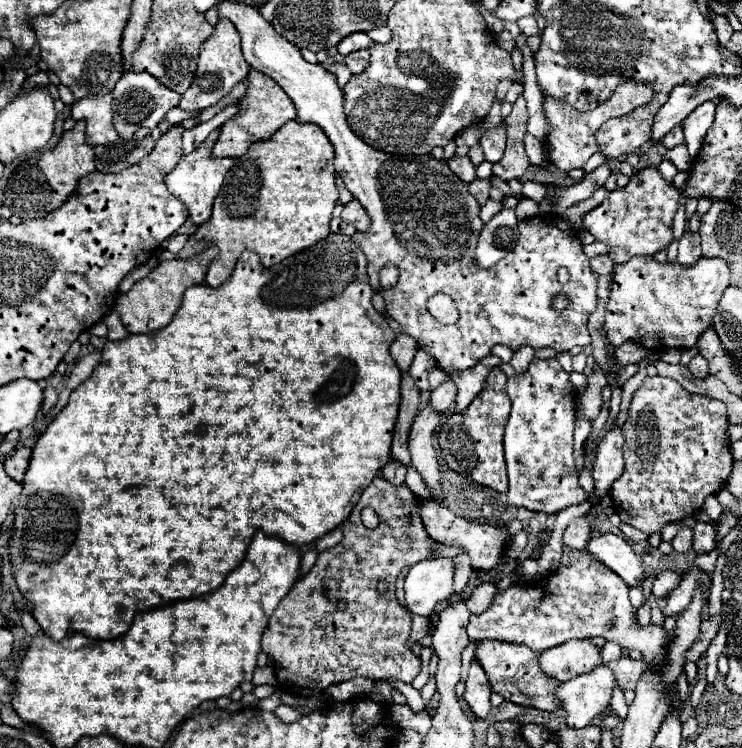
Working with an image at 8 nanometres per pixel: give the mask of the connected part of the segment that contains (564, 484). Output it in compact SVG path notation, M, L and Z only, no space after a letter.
M534 358L524 374L508 378L512 412L504 434L504 454L510 478L508 502L532 512L556 514L580 504L588 494L578 484L572 456L572 434L576 422L576 388L556 358Z

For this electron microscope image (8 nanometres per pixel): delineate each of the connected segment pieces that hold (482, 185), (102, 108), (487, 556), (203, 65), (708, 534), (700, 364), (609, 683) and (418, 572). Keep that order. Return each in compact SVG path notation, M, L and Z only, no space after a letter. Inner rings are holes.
M476 178L476 180L472 180L470 184L468 184L468 190L472 192L472 196L480 202L480 206L482 204L486 204L486 200L490 198L488 196L488 190L490 190L490 180L480 180L480 178Z
M108 94L100 96L86 96L78 100L72 106L70 116L74 120L86 122L86 140L92 146L98 144L110 144L112 140L118 140L118 134L112 126L112 102L108 100Z
M422 500L420 502L420 518L422 518L422 524L424 524L424 528L432 540L436 540L444 546L462 548L472 558L474 570L490 572L506 552L508 524L476 524L476 522L470 522L470 520L456 516L446 506L436 504L434 500Z
M220 18L220 22L214 26L214 34L200 46L198 70L196 70L192 86L180 98L180 108L190 112L190 110L204 110L204 108L214 106L220 98L230 94L230 90L240 80L244 80L248 72L250 72L250 66L244 60L242 50L240 50L240 34L236 32L234 24L228 18Z
M696 522L696 526L692 528L694 532L694 538L692 538L692 550L696 554L710 554L714 548L716 548L716 542L714 542L714 532L716 532L716 522L710 522L710 524L704 524L704 522Z
M696 354L696 356L690 360L688 368L690 368L690 372L692 372L696 378L706 378L706 376L708 376L708 362L706 362L704 356L700 356L700 354Z
M598 666L590 674L576 676L558 688L558 698L566 710L570 728L586 728L610 708L616 676L608 666Z
M450 558L422 560L414 564L404 580L406 602L410 612L430 616L438 602L452 596L454 564Z

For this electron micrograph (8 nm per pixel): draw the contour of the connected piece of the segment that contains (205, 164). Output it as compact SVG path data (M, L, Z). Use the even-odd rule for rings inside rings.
M214 130L206 138L206 142L202 142L192 154L182 156L180 162L176 164L176 168L166 176L168 190L188 206L190 220L194 224L198 224L198 226L204 224L210 218L212 204L214 204L214 198L220 192L220 186L224 182L224 176L234 166L234 160L232 158L212 158L212 148L214 148L214 144L218 140L218 134L220 134L220 130Z

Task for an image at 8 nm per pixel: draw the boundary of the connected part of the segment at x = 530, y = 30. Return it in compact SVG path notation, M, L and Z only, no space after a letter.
M534 16L520 18L520 20L518 20L518 26L520 26L520 30L522 30L526 36L540 34L540 30L538 30L538 24L536 24L536 18L534 18Z

